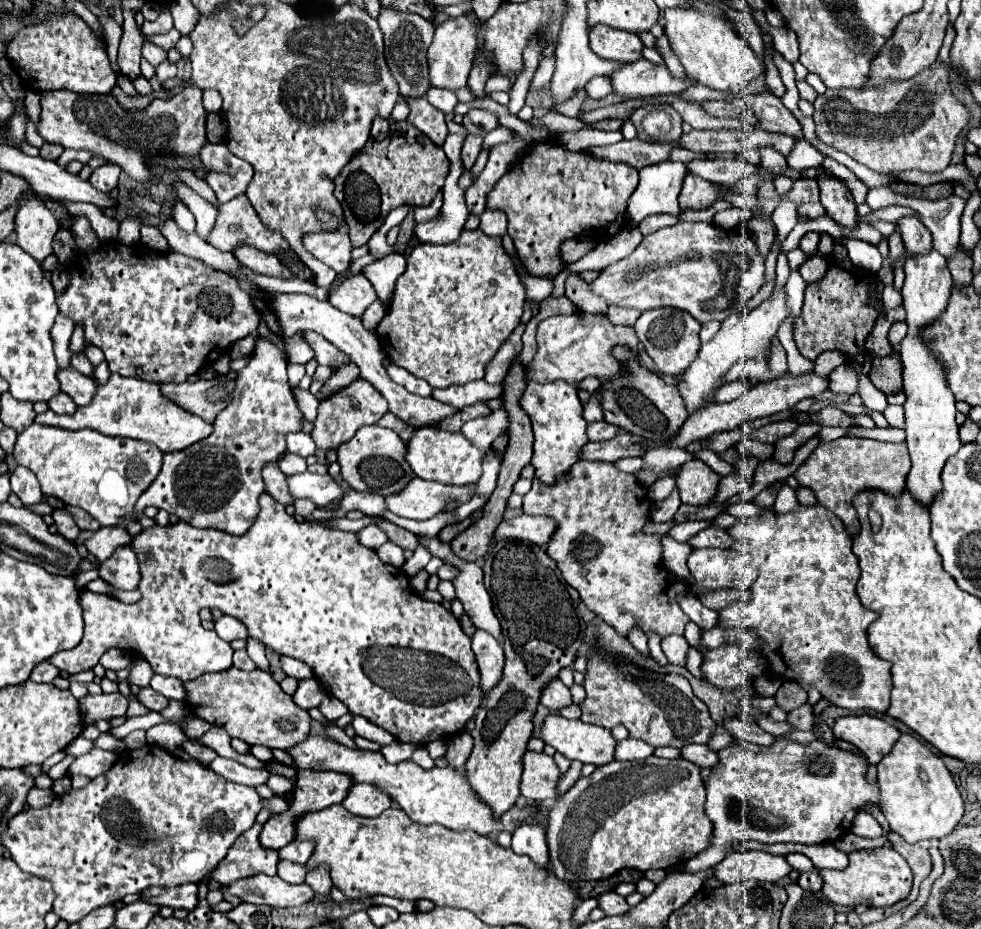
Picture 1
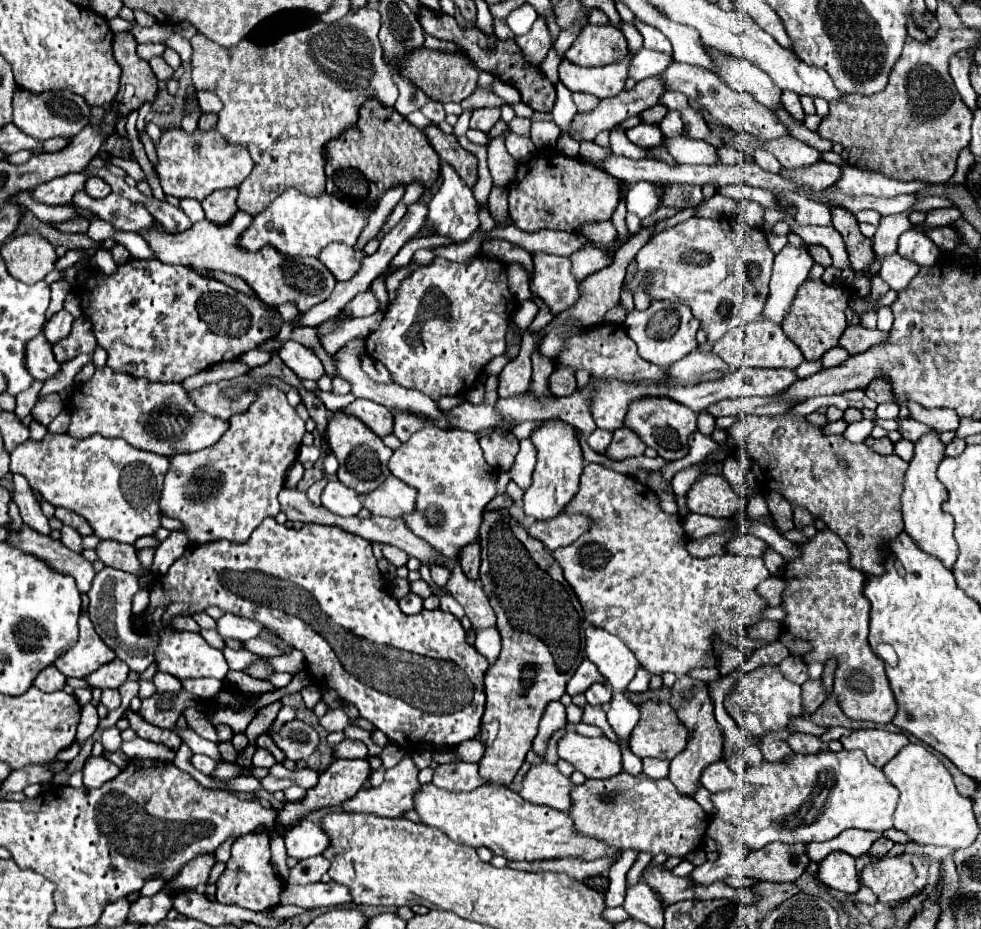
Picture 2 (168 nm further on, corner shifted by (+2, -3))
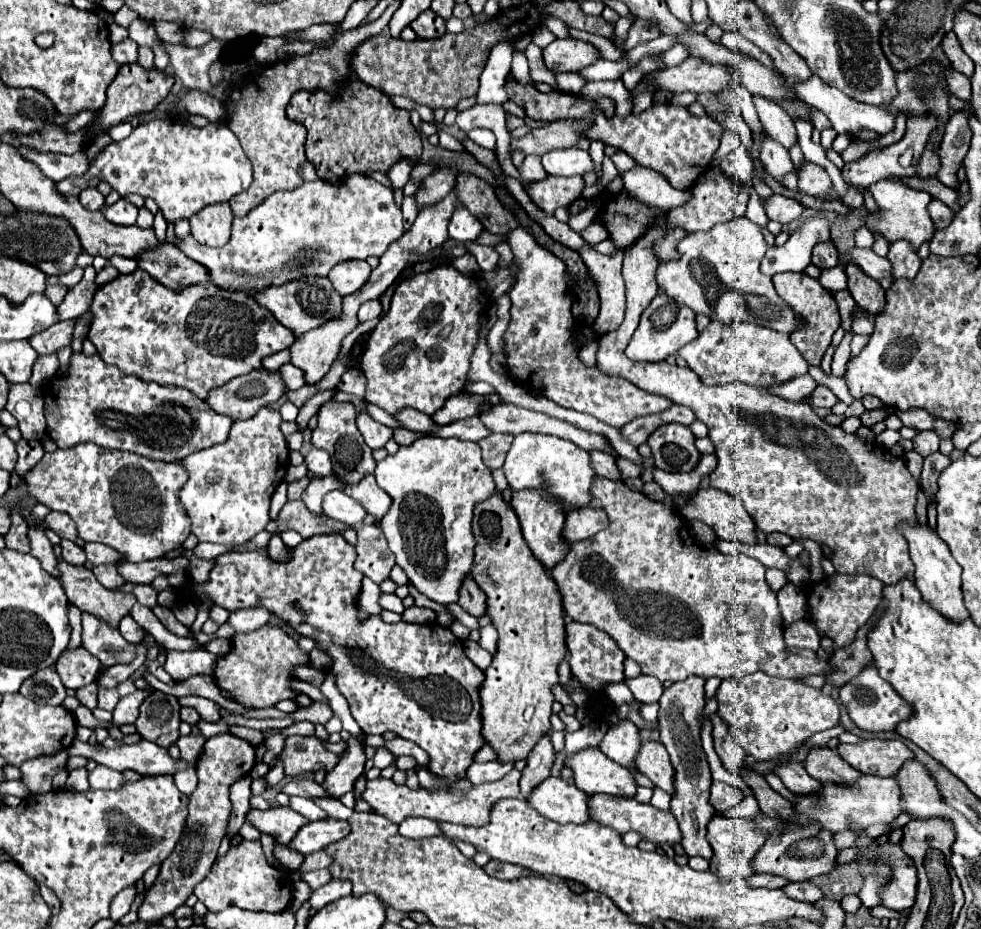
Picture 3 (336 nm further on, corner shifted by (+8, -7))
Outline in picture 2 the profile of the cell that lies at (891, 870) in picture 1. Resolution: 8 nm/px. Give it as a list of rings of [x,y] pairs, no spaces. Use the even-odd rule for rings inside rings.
[[[882,857],[868,863],[860,875],[860,885],[872,889],[880,903],[892,907],[894,903],[912,897],[918,889],[914,885],[916,873],[906,857]]]

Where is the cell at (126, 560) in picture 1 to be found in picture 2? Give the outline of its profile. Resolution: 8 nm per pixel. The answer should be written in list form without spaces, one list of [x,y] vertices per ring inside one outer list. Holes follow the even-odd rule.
[[[104,567],[100,573],[96,573],[92,587],[88,591],[88,597],[90,597],[88,613],[90,613],[96,629],[98,629],[98,635],[116,651],[116,657],[122,659],[132,671],[142,673],[154,661],[156,639],[154,637],[142,637],[132,629],[130,603],[132,603],[132,597],[138,589],[140,589],[138,575],[126,573],[126,571],[114,569],[114,567]]]

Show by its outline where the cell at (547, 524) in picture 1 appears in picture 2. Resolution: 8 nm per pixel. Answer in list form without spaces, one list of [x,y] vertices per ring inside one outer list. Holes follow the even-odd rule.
[[[562,513],[548,521],[534,521],[530,527],[526,527],[526,531],[534,539],[542,541],[548,551],[554,551],[558,547],[564,547],[576,541],[584,531],[588,531],[588,527],[590,527],[588,517]]]

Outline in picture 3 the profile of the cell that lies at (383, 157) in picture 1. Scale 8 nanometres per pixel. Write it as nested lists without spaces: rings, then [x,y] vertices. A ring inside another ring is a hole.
[[[360,79],[348,81],[348,85],[338,85],[340,93],[332,95],[324,89],[314,89],[314,91],[298,91],[292,95],[286,115],[302,123],[308,129],[306,137],[306,157],[316,165],[316,173],[322,181],[334,183],[342,181],[350,173],[368,173],[368,171],[380,171],[386,173],[398,159],[402,157],[414,157],[418,159],[422,155],[422,141],[420,133],[412,127],[410,123],[410,113],[404,109],[398,109],[392,105],[390,95],[384,91],[362,83]]]

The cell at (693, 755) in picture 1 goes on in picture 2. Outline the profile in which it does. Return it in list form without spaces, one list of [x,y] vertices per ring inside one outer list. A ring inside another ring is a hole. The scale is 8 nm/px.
[[[718,759],[718,761],[714,761],[714,765],[708,765],[702,771],[702,785],[710,793],[730,789],[734,785],[734,773],[730,771],[726,759]]]

